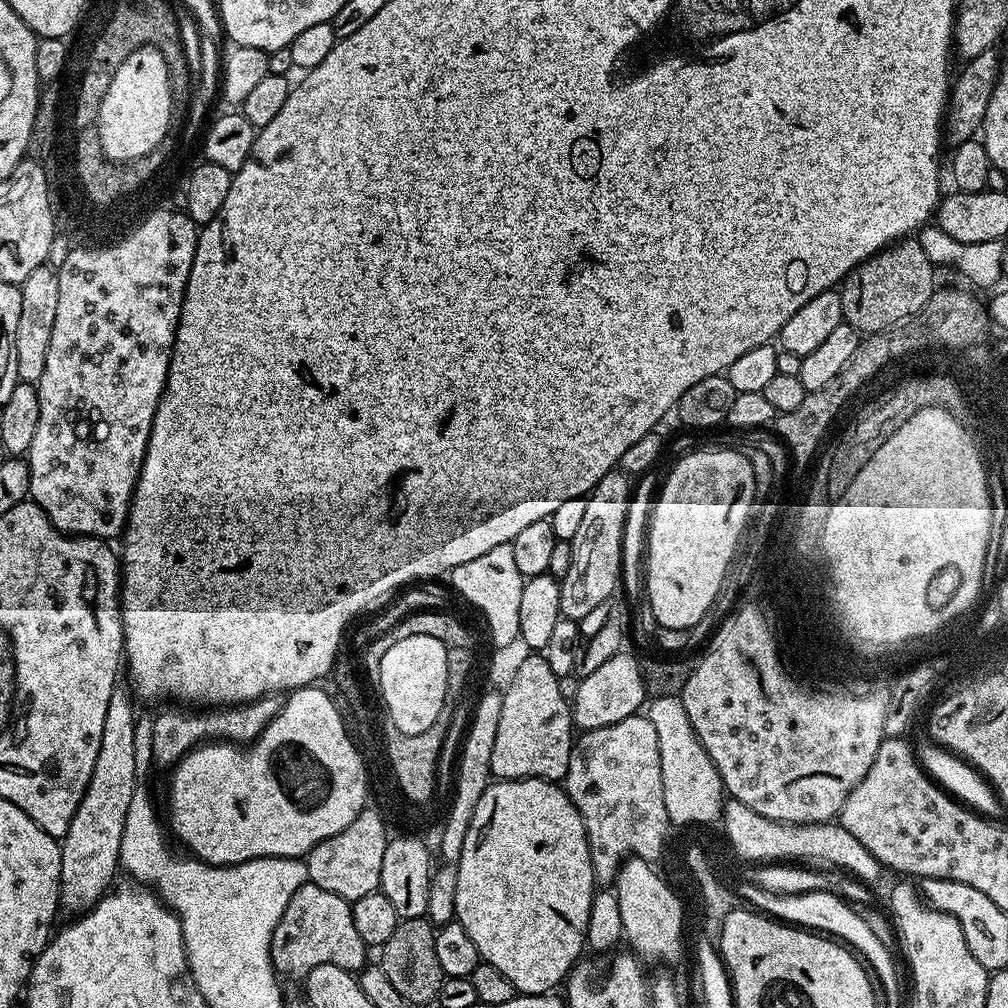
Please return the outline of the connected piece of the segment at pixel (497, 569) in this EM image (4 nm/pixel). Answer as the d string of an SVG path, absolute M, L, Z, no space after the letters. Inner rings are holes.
M511 544L494 546L494 550L486 550L486 554L473 558L471 562L462 562L462 566L454 566L450 579L457 594L462 599L469 600L484 615L495 647L507 646L519 637L518 610L522 603L522 586L526 578L518 574Z

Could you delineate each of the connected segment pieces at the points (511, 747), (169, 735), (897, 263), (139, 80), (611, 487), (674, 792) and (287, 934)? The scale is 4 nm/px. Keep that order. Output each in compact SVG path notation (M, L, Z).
M531 654L519 667L508 688L502 692L502 718L498 718L498 734L494 738L494 754L490 754L490 770L496 780L563 781L570 766L574 743L574 721L569 700L562 698L557 677L542 654Z
M280 694L263 696L257 700L252 700L248 704L233 704L231 706L212 706L207 710L184 710L188 712L179 712L179 707L168 706L164 713L152 724L152 756L160 764L174 766L184 756L185 752L192 751L201 742L231 742L241 746L247 746L260 736L262 731L273 718L280 713L284 705L285 697Z
M905 238L897 240L896 243L888 245L880 252L875 252L868 259L863 260L850 275L845 276L842 287L839 289L842 298L842 310L844 311L844 323L854 326L861 334L873 332L885 332L887 328L903 325L905 322L917 316L926 306L926 302L936 291L937 269L926 258L926 250L922 250L919 239Z
M157 48L136 49L117 68L117 74L111 79L110 90L102 101L100 113L97 134L109 160L137 160L158 146L171 125L172 84L168 80L168 63Z
M620 470L607 472L592 487L586 497L586 515L571 540L572 565L560 580L562 594L561 617L577 622L586 618L596 606L611 601L612 591L622 580L622 549L624 547L624 525L627 522L633 485L628 485L629 477Z
M653 696L646 704L646 718L654 722L654 731L658 733L658 754L662 766L662 790L666 802L666 814L669 825L676 824L712 824L721 819L726 803L724 783L702 742L694 734L694 726L690 726L690 718L686 716L686 706L682 706L679 696Z
M310 882L303 884L286 902L286 910L282 910L282 918L278 918L278 926L274 926L272 935L272 967L281 977L307 976L314 966L333 964L353 974L365 967L364 959L369 949L358 935L354 926L352 905L347 900L338 898L338 894L330 894L330 890L322 890L322 886L314 886Z

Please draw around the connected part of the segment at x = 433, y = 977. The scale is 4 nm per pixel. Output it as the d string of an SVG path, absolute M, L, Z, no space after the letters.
M424 916L401 920L396 925L394 934L386 938L386 942L379 945L380 960L379 968L384 971L386 978L398 989L398 994L406 998L413 1006L428 1004L437 999L440 994L440 987L445 982L445 974L442 965L438 962L438 953L434 951L434 938L436 928Z

